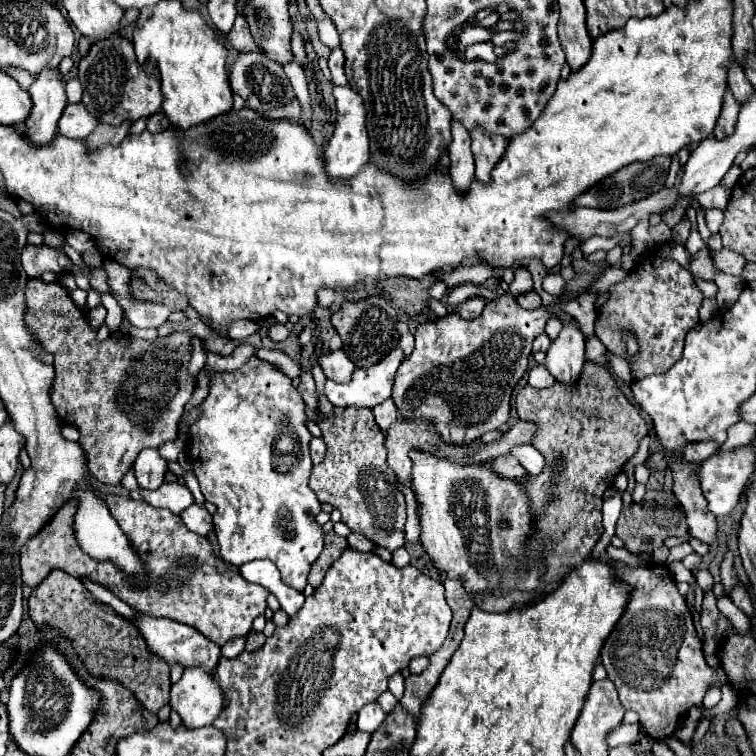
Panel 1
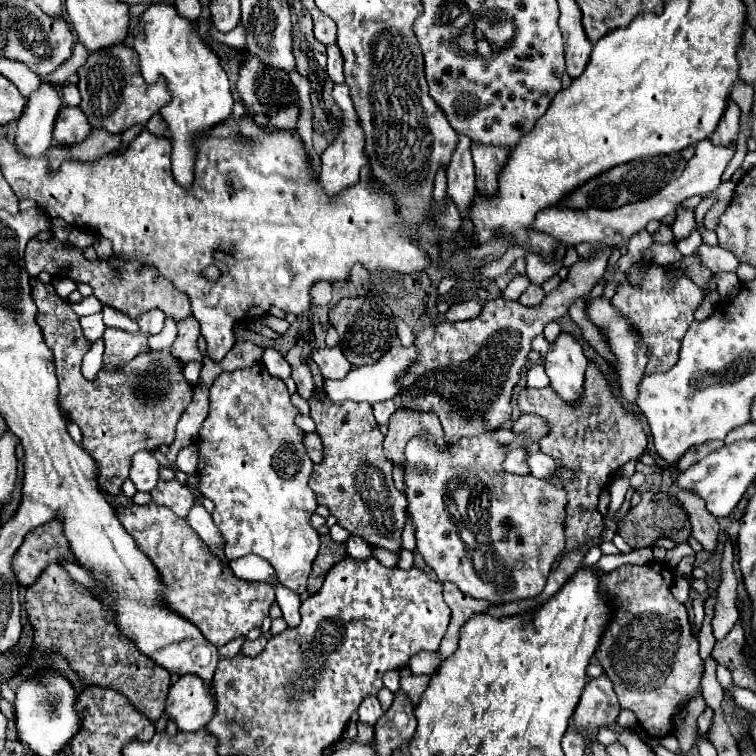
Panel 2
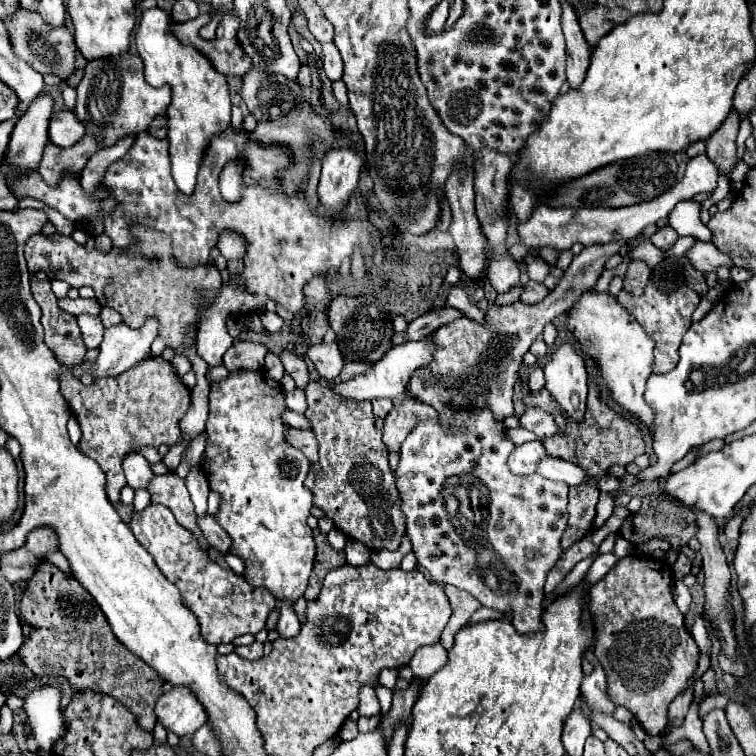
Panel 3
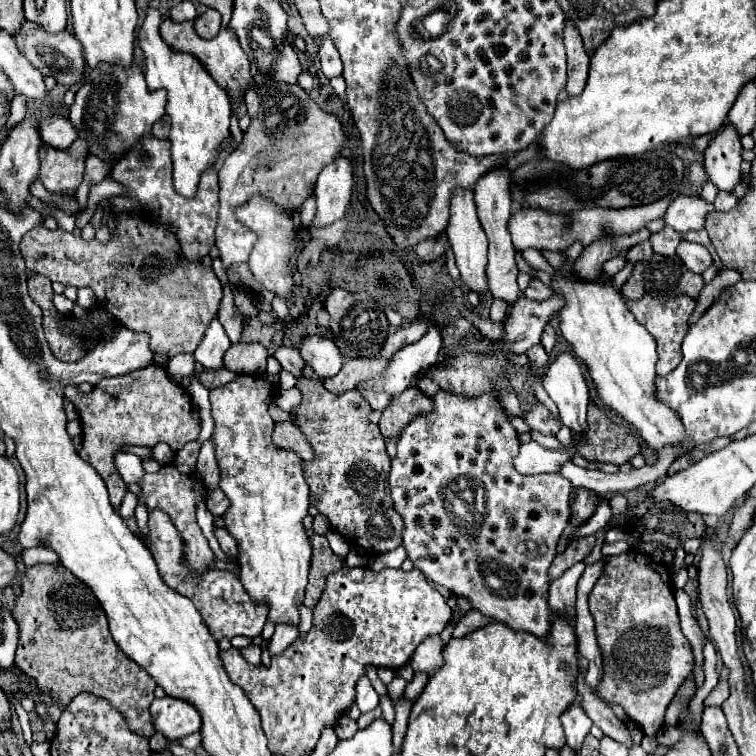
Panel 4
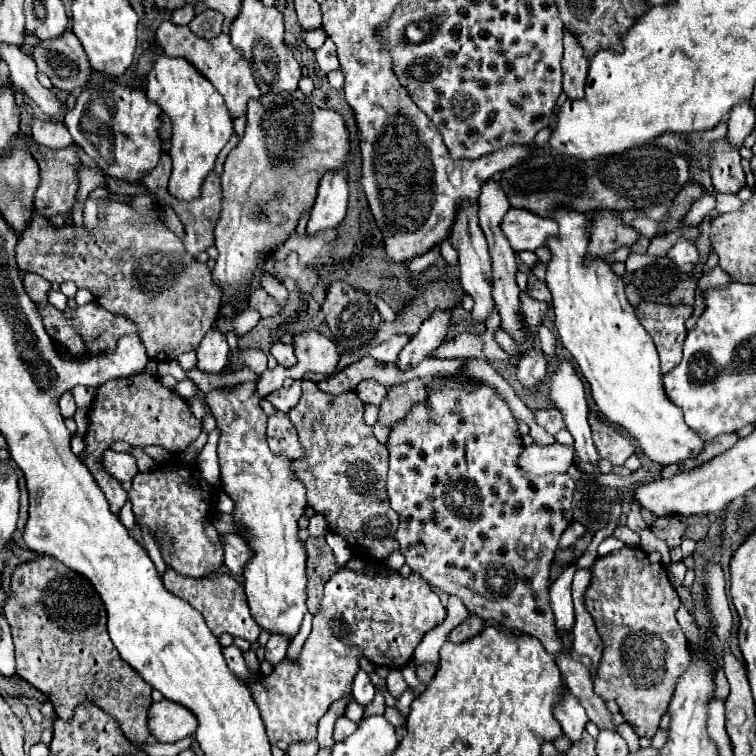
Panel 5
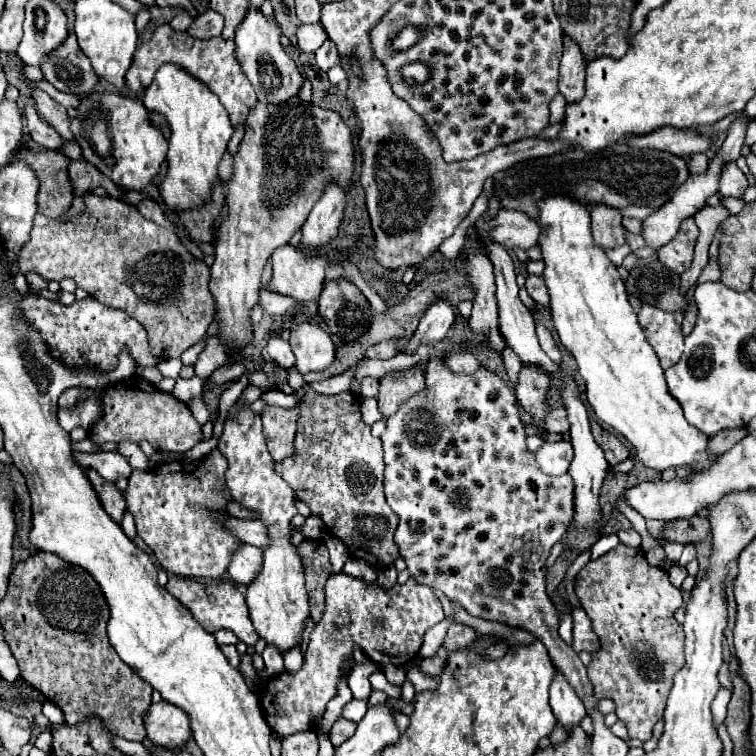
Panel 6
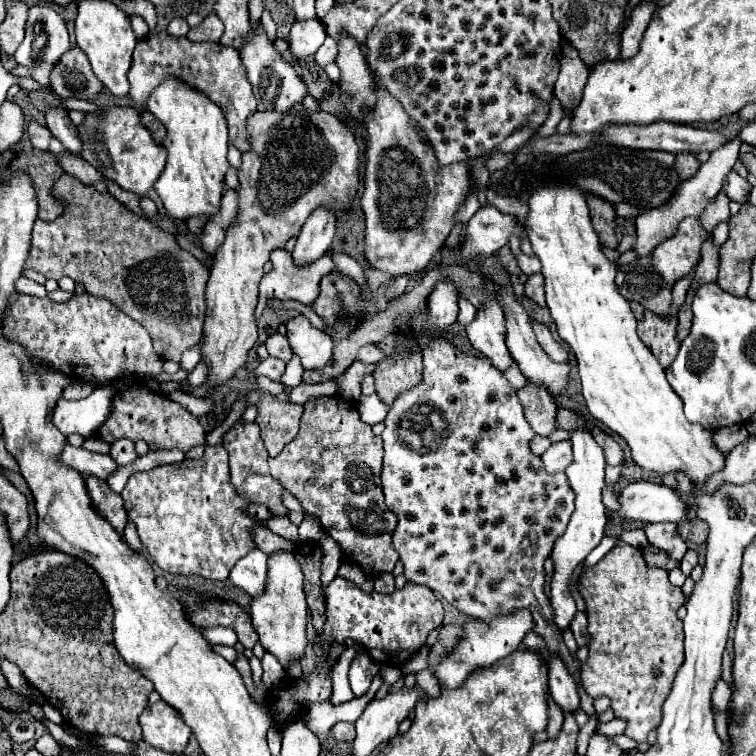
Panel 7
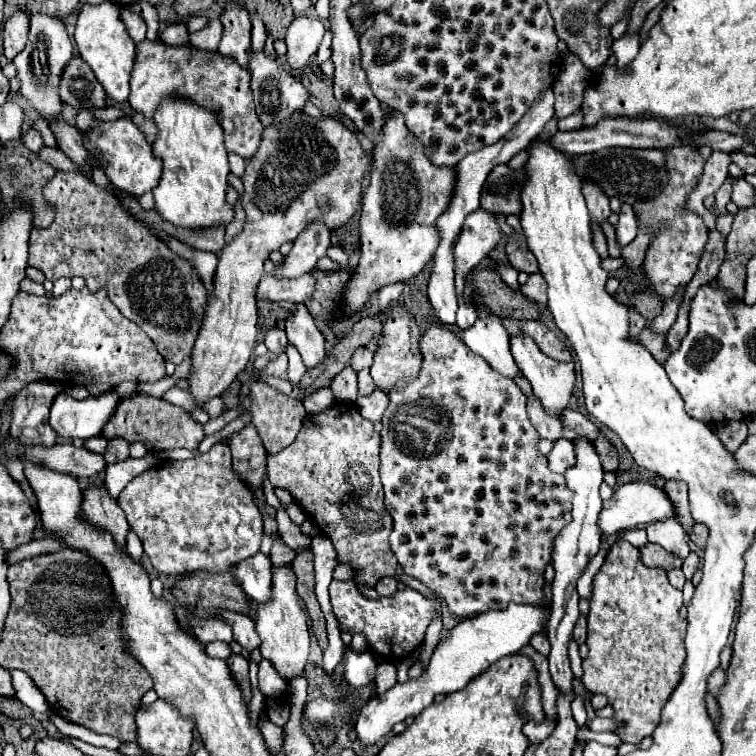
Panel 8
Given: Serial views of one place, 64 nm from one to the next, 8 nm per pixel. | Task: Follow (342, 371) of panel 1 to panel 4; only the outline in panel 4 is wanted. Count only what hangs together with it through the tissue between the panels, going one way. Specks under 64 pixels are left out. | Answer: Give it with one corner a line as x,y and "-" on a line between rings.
308,336
300,344
300,356
304,364
312,366
312,370
320,378
332,378
342,368
342,356
338,346
324,336

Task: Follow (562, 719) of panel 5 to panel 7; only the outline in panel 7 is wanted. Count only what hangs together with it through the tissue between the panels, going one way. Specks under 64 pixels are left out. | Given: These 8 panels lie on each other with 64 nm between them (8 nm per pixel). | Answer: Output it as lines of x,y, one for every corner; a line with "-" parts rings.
558,652
552,654
548,662
548,684
550,684
554,702
560,706
562,712
574,712
580,706
580,698
576,692
578,688
576,680

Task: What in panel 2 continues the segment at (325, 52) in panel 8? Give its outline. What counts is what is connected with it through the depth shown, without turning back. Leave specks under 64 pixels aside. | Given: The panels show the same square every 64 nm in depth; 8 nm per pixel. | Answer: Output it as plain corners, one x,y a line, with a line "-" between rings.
336,44
328,46
328,48
326,48
326,56
328,56
326,72
328,72
330,80
332,80
332,82
336,82
336,84
344,82
344,76
342,76
342,62
344,62
344,60
342,60
342,56
340,56
338,46
336,46

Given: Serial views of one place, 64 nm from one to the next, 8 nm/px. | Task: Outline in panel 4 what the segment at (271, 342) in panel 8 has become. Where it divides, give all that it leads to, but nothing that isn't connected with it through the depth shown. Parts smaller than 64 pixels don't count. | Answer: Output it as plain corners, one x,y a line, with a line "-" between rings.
278,346
274,352
274,358
282,364
284,370
292,372
296,378
302,378
302,370
304,370
304,362
300,360
300,354
296,348
290,346

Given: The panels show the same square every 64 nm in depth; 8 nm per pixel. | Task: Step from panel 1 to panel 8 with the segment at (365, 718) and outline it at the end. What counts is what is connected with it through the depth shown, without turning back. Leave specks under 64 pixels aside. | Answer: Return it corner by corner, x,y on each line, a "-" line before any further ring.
346,646
342,662
344,662
344,676
354,688
374,680
376,660
370,652
356,652
356,650
350,650
350,646

